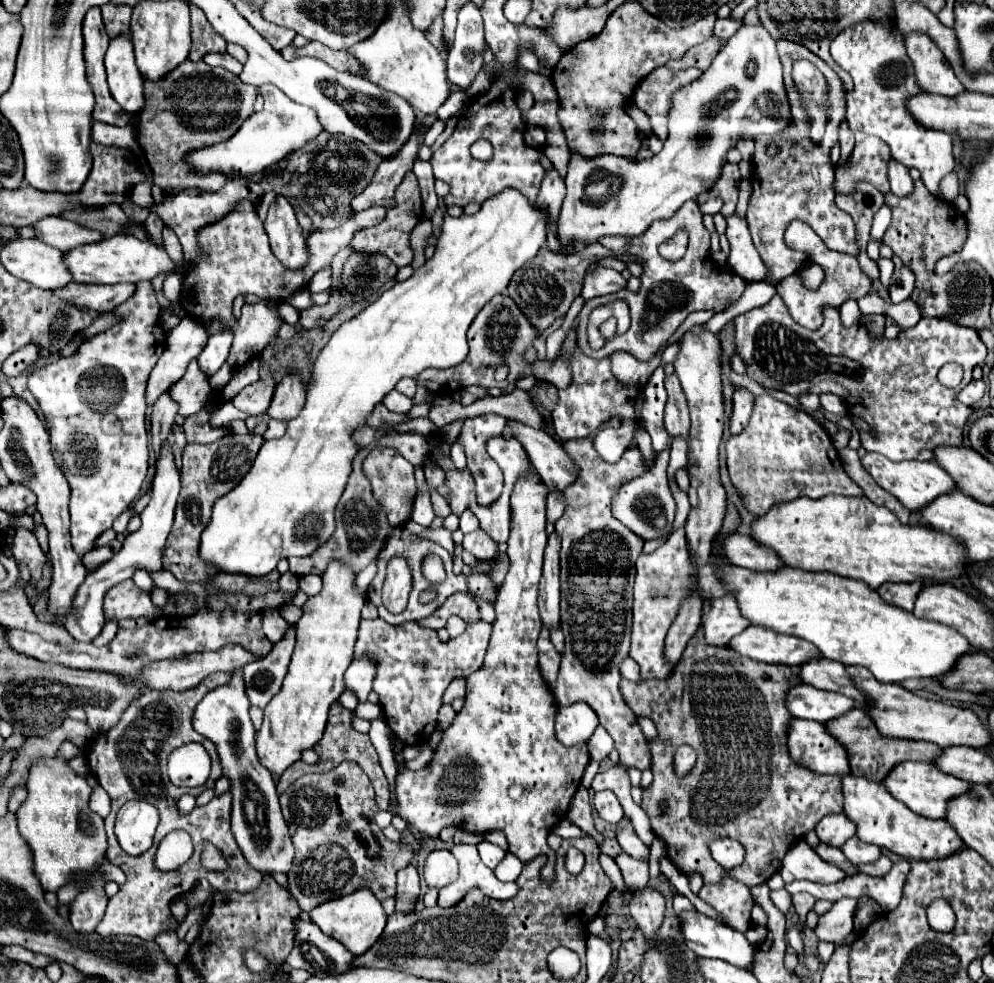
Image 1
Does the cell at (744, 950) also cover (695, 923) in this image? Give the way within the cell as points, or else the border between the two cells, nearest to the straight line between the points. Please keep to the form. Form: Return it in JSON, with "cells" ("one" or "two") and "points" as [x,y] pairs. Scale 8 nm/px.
{"cells":"one","points":[[720,948]]}

